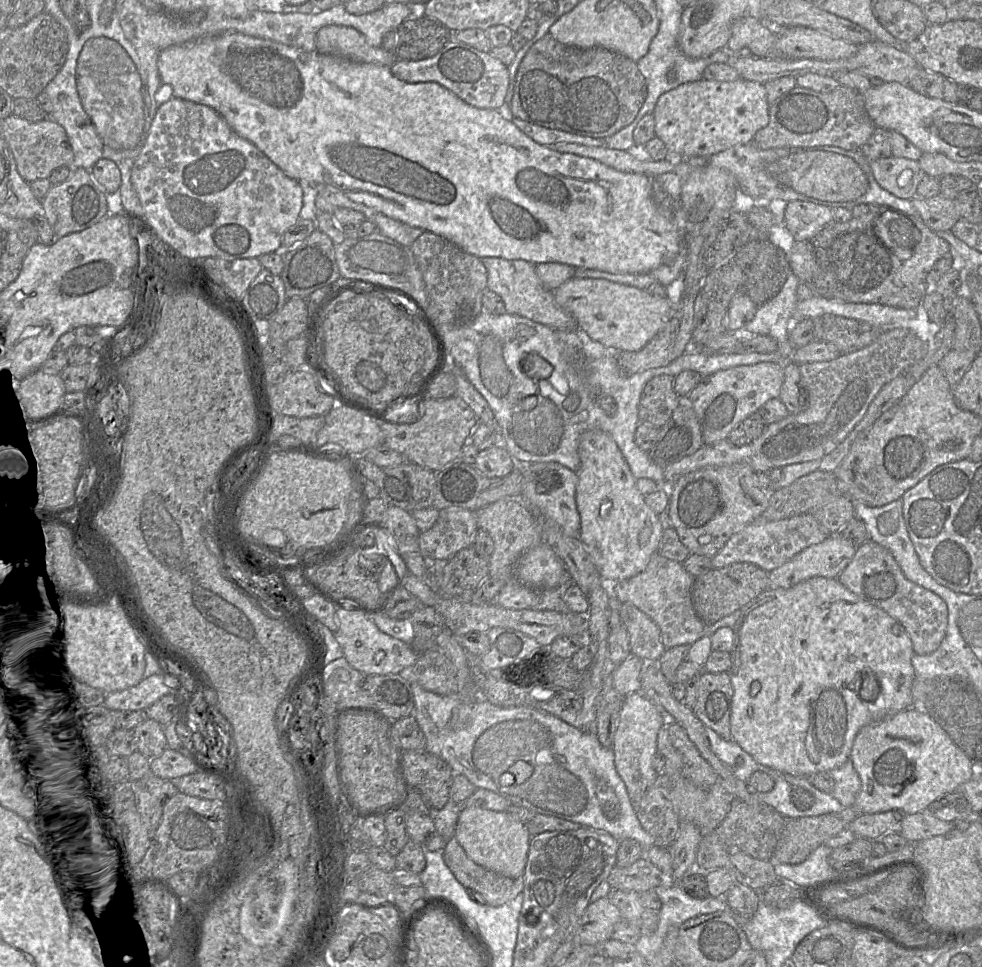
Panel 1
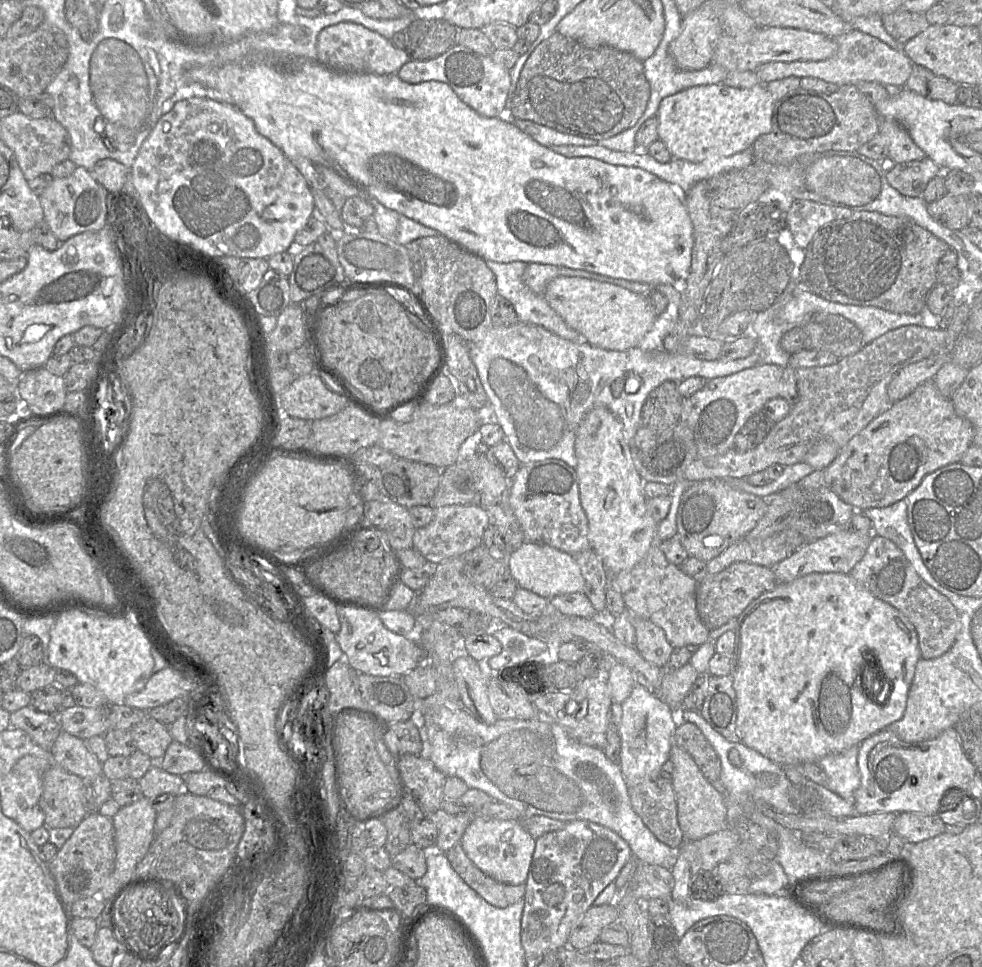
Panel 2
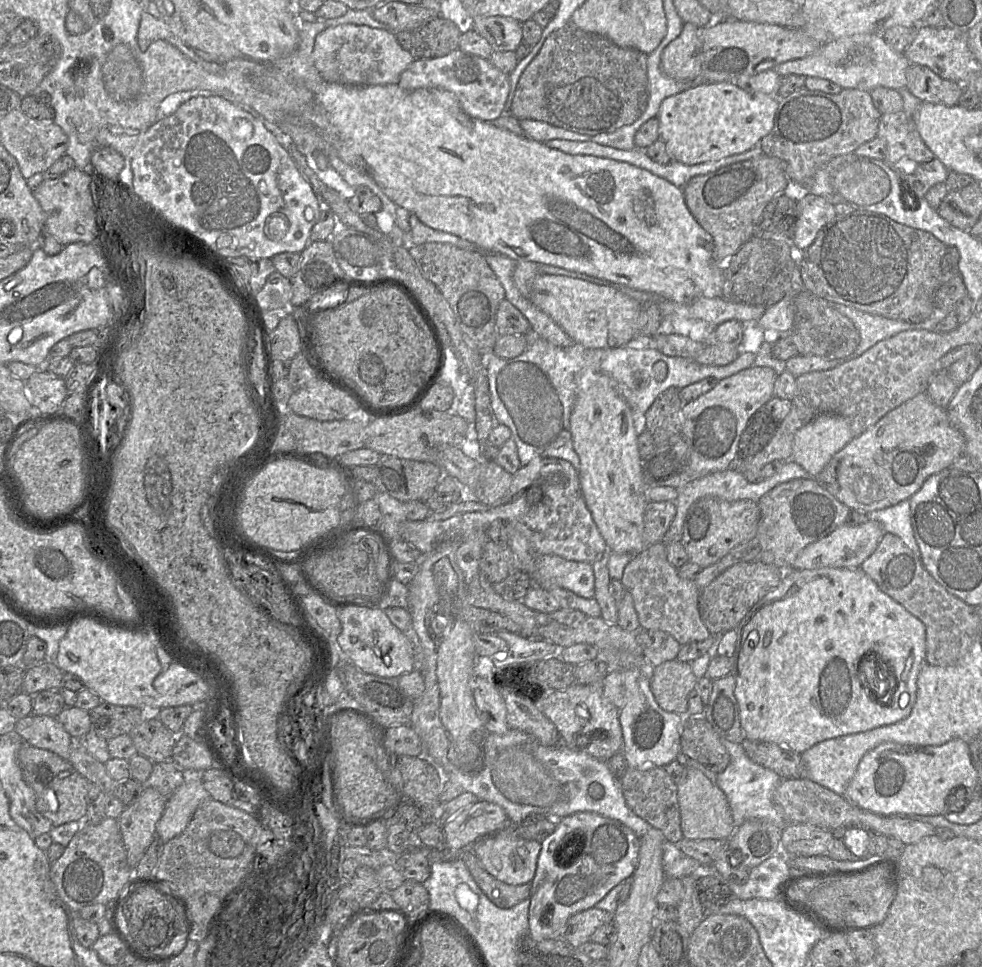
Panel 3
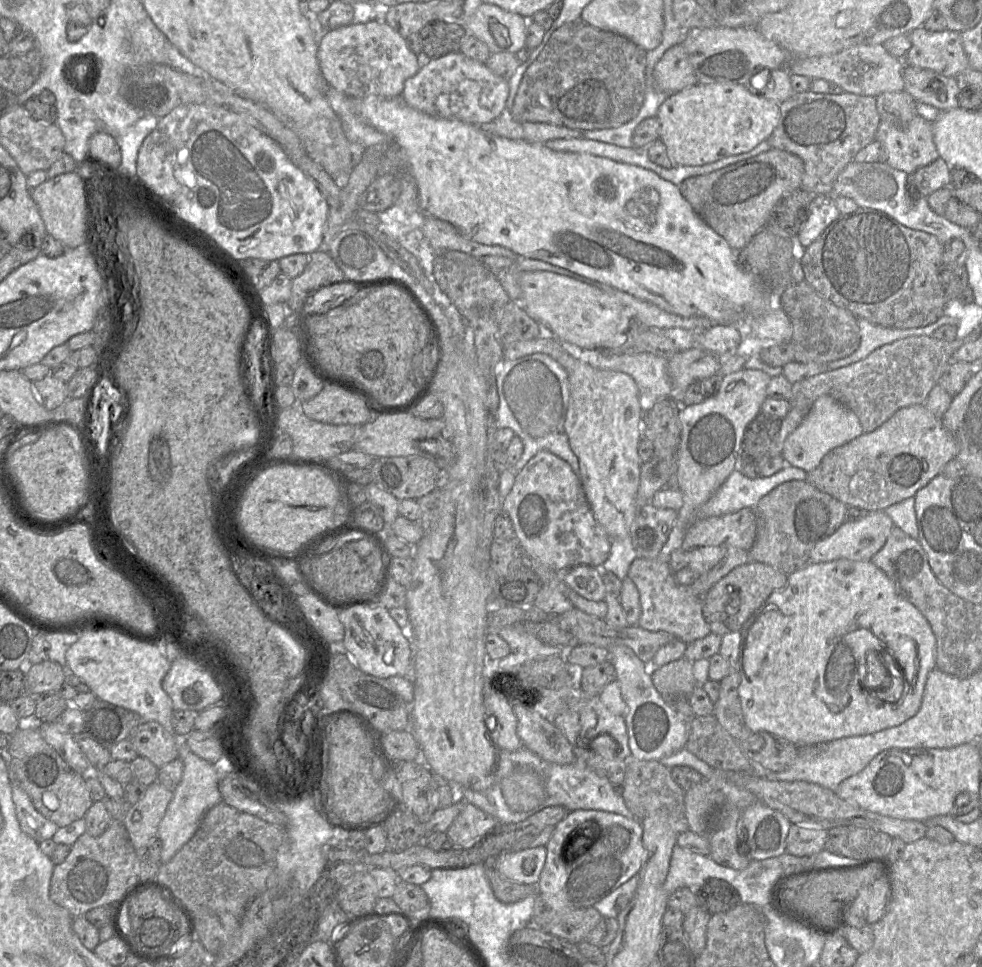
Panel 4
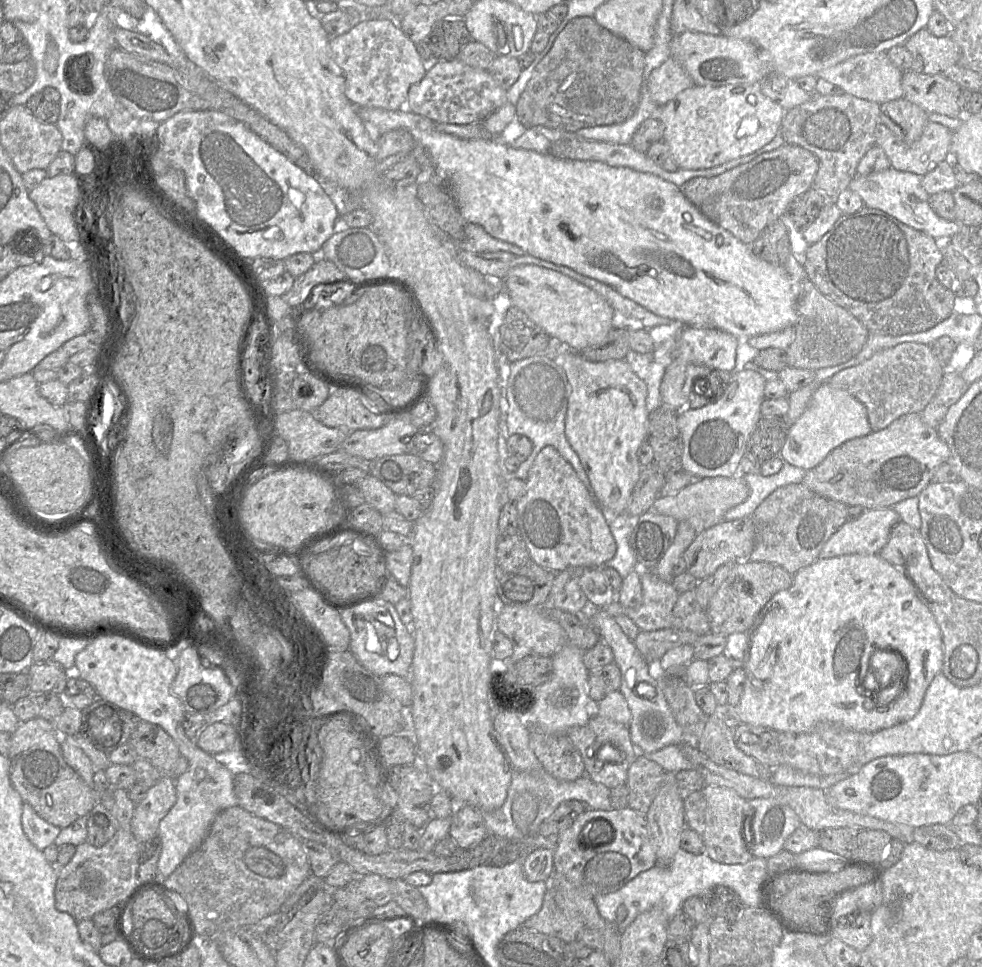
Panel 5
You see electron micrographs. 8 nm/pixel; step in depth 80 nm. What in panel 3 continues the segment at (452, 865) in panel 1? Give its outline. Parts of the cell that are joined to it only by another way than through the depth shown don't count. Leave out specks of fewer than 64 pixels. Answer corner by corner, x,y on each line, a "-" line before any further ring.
472,846
461,853
461,859
482,892
497,907
511,908
530,897
531,884
510,885
497,880
484,869

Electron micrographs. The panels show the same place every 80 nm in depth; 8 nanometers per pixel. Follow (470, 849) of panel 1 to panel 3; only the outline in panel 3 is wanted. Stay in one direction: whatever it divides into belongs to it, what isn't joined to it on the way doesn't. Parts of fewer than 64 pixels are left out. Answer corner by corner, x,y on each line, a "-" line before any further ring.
509,824
502,830
479,839
472,845
472,851
494,878
510,885
530,884
535,876
541,842
520,838
514,830
517,824

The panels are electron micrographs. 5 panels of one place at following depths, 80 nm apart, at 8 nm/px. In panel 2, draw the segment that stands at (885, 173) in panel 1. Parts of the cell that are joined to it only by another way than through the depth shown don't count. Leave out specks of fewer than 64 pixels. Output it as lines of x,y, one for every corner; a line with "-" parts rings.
927,157
920,161
911,161
899,164
887,163
886,161
881,162
885,165
887,164
886,178
888,183
901,195
911,198
922,198
921,196
928,182
943,173
941,167

